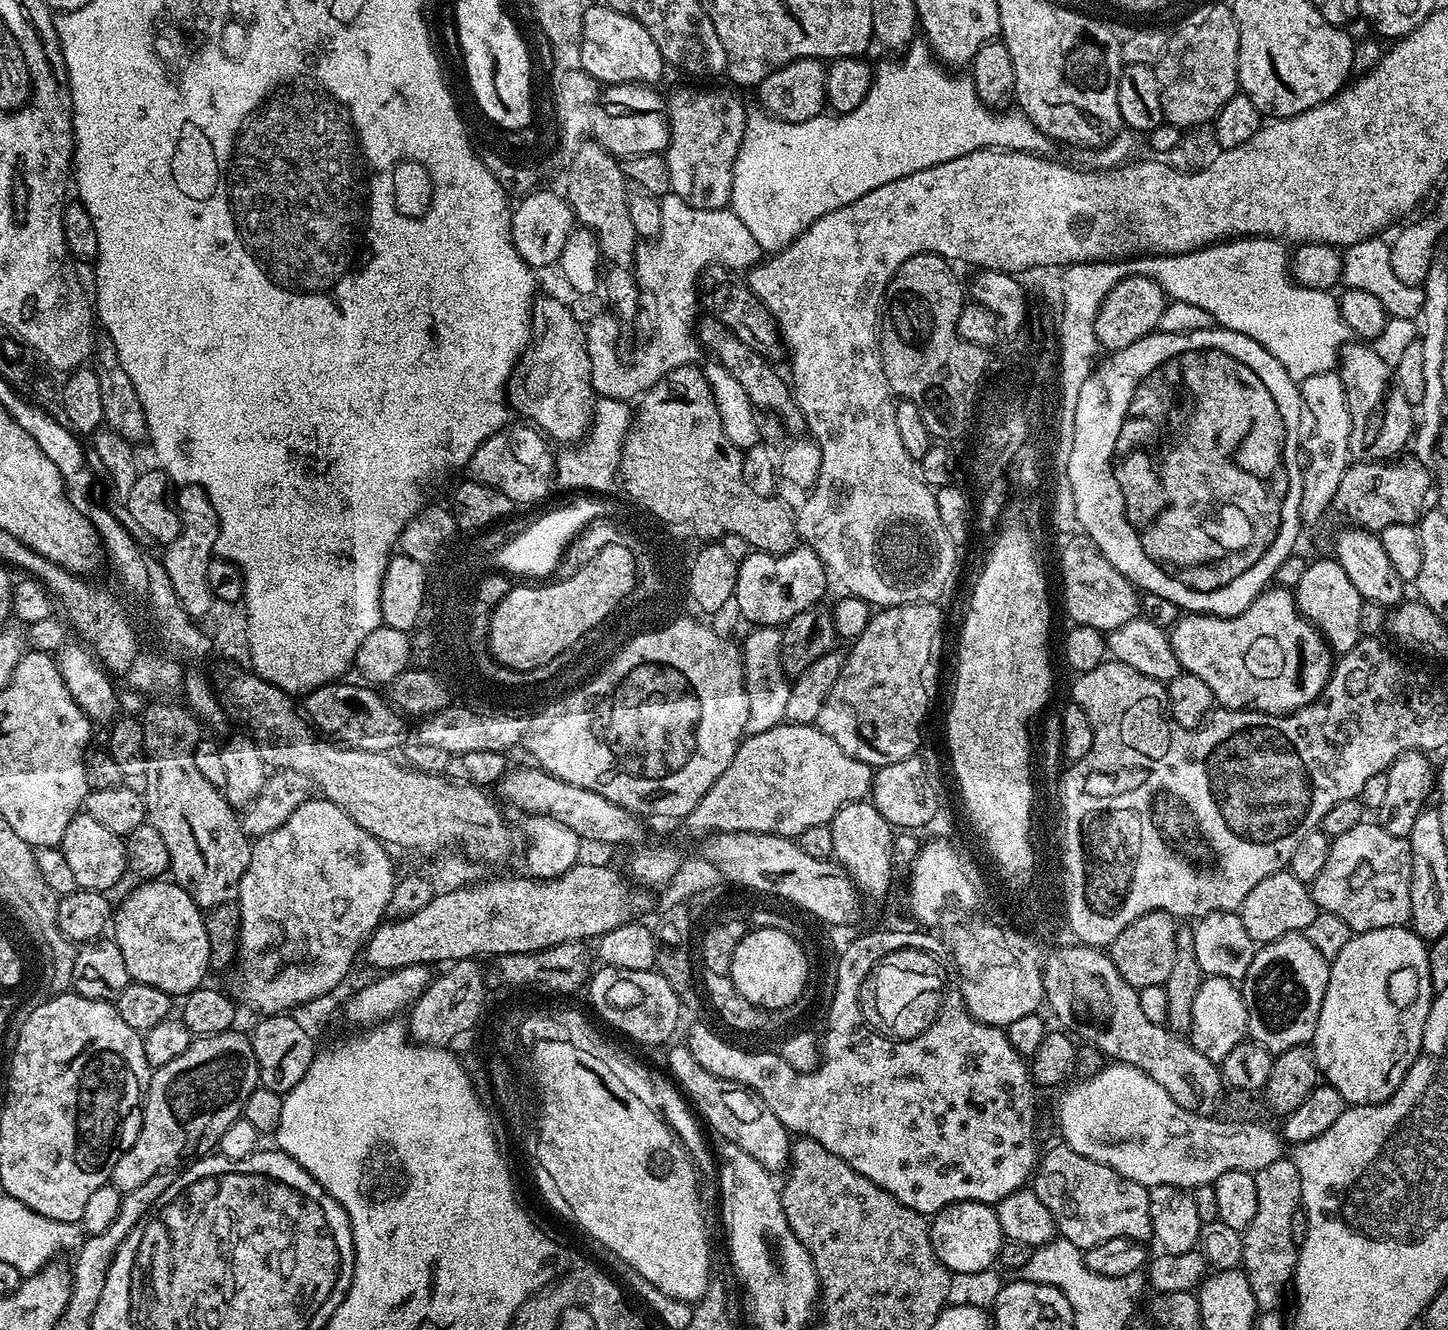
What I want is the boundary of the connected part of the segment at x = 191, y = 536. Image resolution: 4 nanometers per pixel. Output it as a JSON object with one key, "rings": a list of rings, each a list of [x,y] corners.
{"rings":[[[181,485],[177,492],[179,492],[178,498],[176,497],[174,503],[181,516],[180,532],[178,538],[172,540],[165,547],[162,563],[188,616],[200,620],[208,612],[213,601],[207,580],[207,570],[214,559],[220,523],[213,503],[210,502],[209,496],[200,486]]]}

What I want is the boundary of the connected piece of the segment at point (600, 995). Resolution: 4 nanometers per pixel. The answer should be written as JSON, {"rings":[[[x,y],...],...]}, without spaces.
{"rings":[[[597,967],[597,972],[591,973],[587,981],[588,996],[592,999],[592,1008],[612,1028],[617,1028],[624,1036],[629,1036],[636,1044],[664,1044],[667,1045],[676,1027],[680,1024],[680,1012],[682,1005],[679,998],[674,994],[670,982],[658,971],[646,970],[622,970],[621,968]]]}

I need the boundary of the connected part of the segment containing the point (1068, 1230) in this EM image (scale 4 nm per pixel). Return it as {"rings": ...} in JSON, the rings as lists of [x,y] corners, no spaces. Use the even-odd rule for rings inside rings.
{"rings":[[[1063,1142],[1057,1145],[1045,1156],[1043,1153],[1039,1157],[1030,1184],[1032,1191],[1042,1198],[1042,1206],[1050,1210],[1057,1233],[1082,1250],[1093,1248],[1098,1242],[1106,1242],[1110,1238],[1151,1241],[1149,1189],[1126,1179],[1110,1166],[1102,1166],[1102,1162],[1082,1158],[1082,1154],[1070,1150]]]}

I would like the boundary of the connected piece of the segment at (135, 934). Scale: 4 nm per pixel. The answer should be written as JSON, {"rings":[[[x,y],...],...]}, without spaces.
{"rings":[[[161,878],[159,880],[149,880],[147,882],[137,883],[137,885],[137,888],[121,902],[120,908],[118,904],[114,912],[114,928],[116,924],[114,939],[118,950],[122,950],[122,959],[126,961],[128,975],[135,983],[154,986],[158,990],[166,990],[174,998],[183,998],[189,992],[193,992],[196,988],[201,987],[205,983],[204,975],[210,972],[210,938],[206,938],[206,926],[204,925],[205,913],[192,901],[190,894],[186,894],[186,890],[179,888],[171,879]]]}

